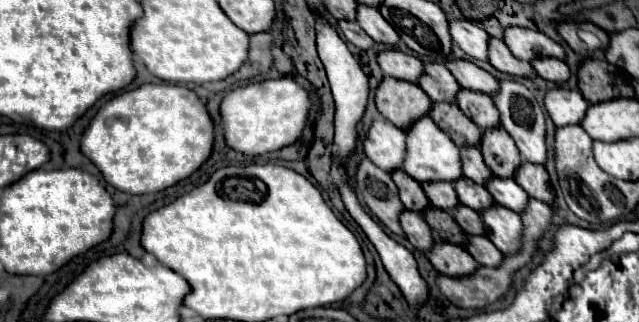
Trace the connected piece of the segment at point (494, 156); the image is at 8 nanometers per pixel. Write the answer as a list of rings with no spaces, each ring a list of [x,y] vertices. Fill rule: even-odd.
[[[500,126],[486,128],[480,136],[478,148],[482,152],[484,164],[492,170],[492,174],[502,178],[512,178],[516,166],[522,162],[516,144],[508,136],[508,132]]]

